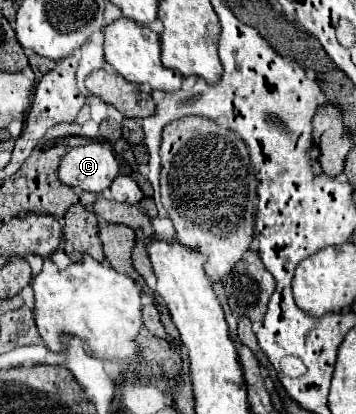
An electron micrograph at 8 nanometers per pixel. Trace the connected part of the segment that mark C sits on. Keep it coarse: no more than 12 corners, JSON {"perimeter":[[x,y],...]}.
{"perimeter":[[88,142],[66,152],[60,180],[102,192],[118,174],[112,150]]}

